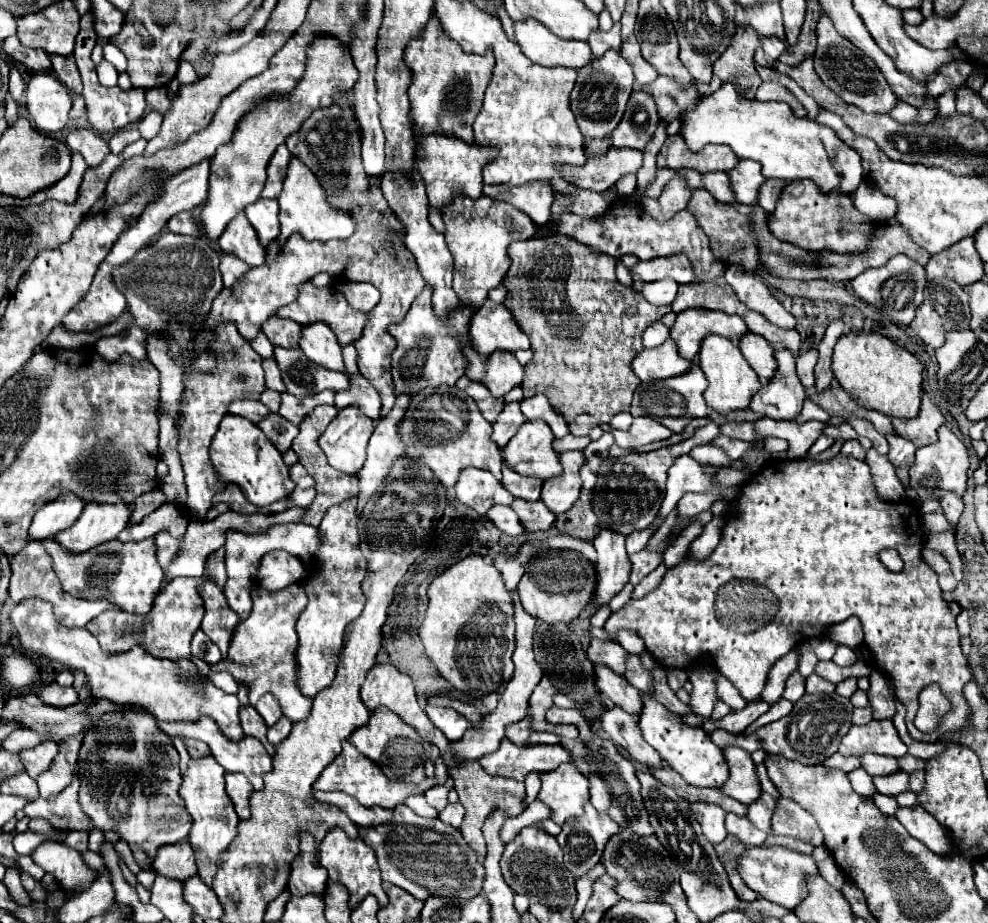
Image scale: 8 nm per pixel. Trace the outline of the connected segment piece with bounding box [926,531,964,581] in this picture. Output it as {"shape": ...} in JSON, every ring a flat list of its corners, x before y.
{"shape":[[948,531,948,533,928,533,926,535,926,547,932,547,936,551,940,551,948,561,950,561,950,567,952,567,952,573,956,577,956,581,962,581,962,557,956,549,956,539,954,539,954,533]]}

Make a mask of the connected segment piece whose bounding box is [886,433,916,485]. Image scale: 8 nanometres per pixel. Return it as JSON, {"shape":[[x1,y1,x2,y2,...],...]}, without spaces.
{"shape":[[886,435,888,443,890,443,890,451,888,451,888,459,898,467,898,477,902,481,902,485,908,483,908,469,912,465,914,453,916,453,916,445,908,443,908,439,904,439,902,435]]}

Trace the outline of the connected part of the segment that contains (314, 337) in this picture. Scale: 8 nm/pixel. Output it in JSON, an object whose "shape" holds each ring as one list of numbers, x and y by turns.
{"shape":[[326,323,304,325,304,335,300,339,300,349,304,355,320,367,328,367,332,371,344,371,342,347,332,335,332,329]]}

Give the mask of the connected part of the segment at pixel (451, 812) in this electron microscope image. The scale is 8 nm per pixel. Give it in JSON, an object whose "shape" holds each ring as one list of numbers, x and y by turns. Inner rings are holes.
{"shape":[[448,803,442,811,440,811,440,815,438,815,438,819,442,821,442,823,448,823,448,825,452,825,452,827,460,827,460,823,462,823,462,817,464,817,464,807,460,805,460,803]]}

